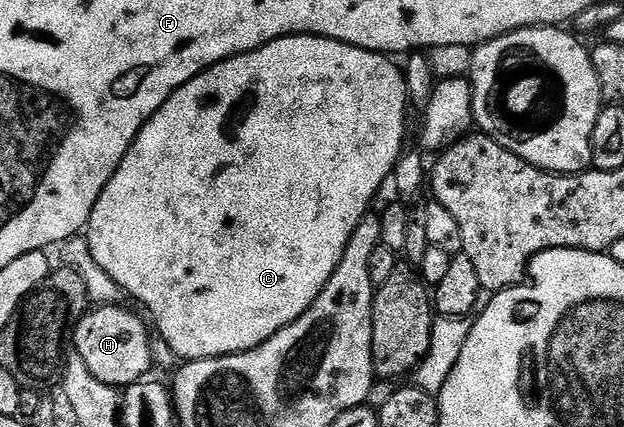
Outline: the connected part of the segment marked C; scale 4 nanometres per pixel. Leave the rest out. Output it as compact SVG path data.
M283 36L281 39L269 42L257 50L246 52L240 56L231 56L227 60L217 62L213 67L205 69L201 74L197 74L197 78L185 82L185 86L178 88L167 99L165 106L161 106L161 110L157 110L157 114L153 114L143 123L143 128L137 134L133 146L129 146L125 158L121 158L113 178L109 178L105 190L101 190L101 198L97 198L97 206L93 206L91 222L85 229L85 235L91 246L93 258L101 266L101 270L105 270L105 274L109 274L109 278L113 278L113 282L117 282L117 286L126 295L128 292L133 299L140 300L147 307L148 313L146 312L146 315L150 317L153 324L153 319L155 319L155 324L159 327L159 332L163 335L164 342L177 355L184 356L182 358L184 361L209 360L212 356L233 356L236 352L248 352L251 348L261 346L266 340L273 338L281 329L289 326L297 318L301 318L305 314L305 310L309 310L309 306L313 306L313 302L317 302L321 290L325 290L329 278L333 278L333 270L337 270L337 266L345 254L345 246L349 246L349 238L353 238L353 230L357 230L357 226L372 211L371 203L374 202L375 195L382 190L383 183L386 180L388 183L392 179L395 164L405 151L403 139L407 136L407 108L409 109L407 83L403 77L402 67L398 63L395 65L391 60L394 59L382 52L370 52L364 48L349 46L345 42L337 42L329 38L321 38L320 36Z

